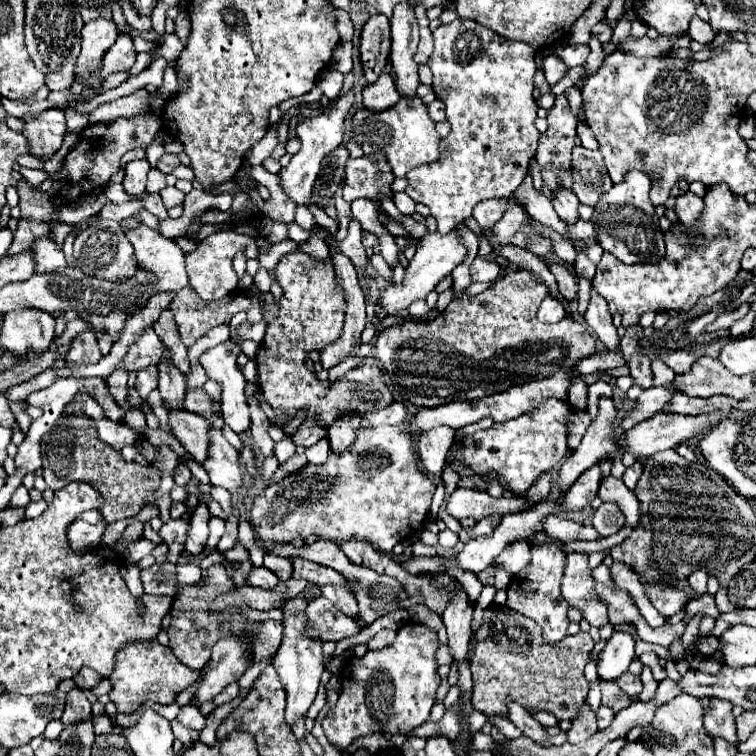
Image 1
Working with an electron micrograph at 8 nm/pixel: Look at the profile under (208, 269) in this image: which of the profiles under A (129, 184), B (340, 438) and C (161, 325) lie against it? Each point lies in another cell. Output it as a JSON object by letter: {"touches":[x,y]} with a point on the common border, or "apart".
{"A":"apart","B":"apart","C":"apart"}

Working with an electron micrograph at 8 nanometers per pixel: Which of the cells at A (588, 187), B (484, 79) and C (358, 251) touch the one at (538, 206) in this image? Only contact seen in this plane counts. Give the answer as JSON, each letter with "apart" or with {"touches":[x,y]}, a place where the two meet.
{"A":"apart","B":{"touches":[519,185]},"C":"apart"}

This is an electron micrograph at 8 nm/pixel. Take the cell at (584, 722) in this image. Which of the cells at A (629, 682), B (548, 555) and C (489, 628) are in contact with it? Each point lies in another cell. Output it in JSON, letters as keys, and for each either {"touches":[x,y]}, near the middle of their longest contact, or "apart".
{"A":"apart","B":"apart","C":{"touches":[579,711]}}

